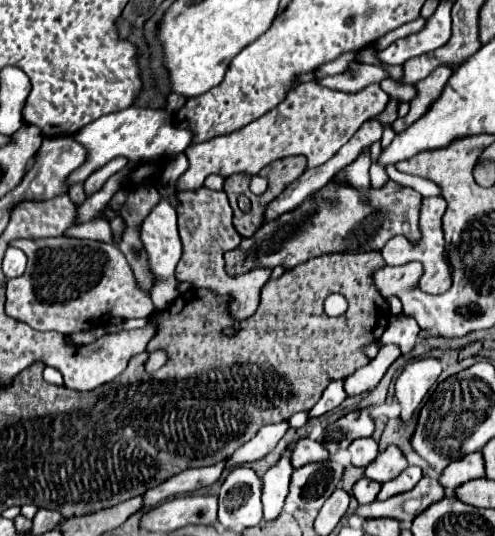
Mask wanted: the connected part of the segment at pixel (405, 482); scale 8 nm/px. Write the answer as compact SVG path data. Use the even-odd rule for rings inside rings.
M407 467L403 473L399 473L399 477L383 483L381 487L381 493L379 493L379 501L385 501L393 495L399 495L399 493L405 493L405 491L411 491L423 477L423 471L419 467Z

